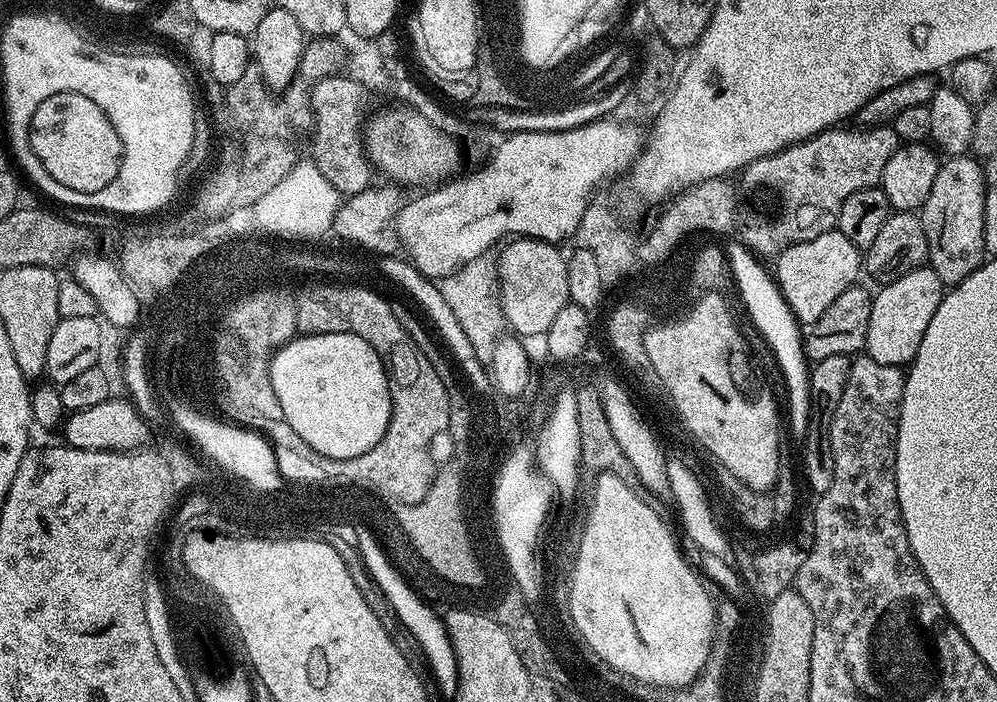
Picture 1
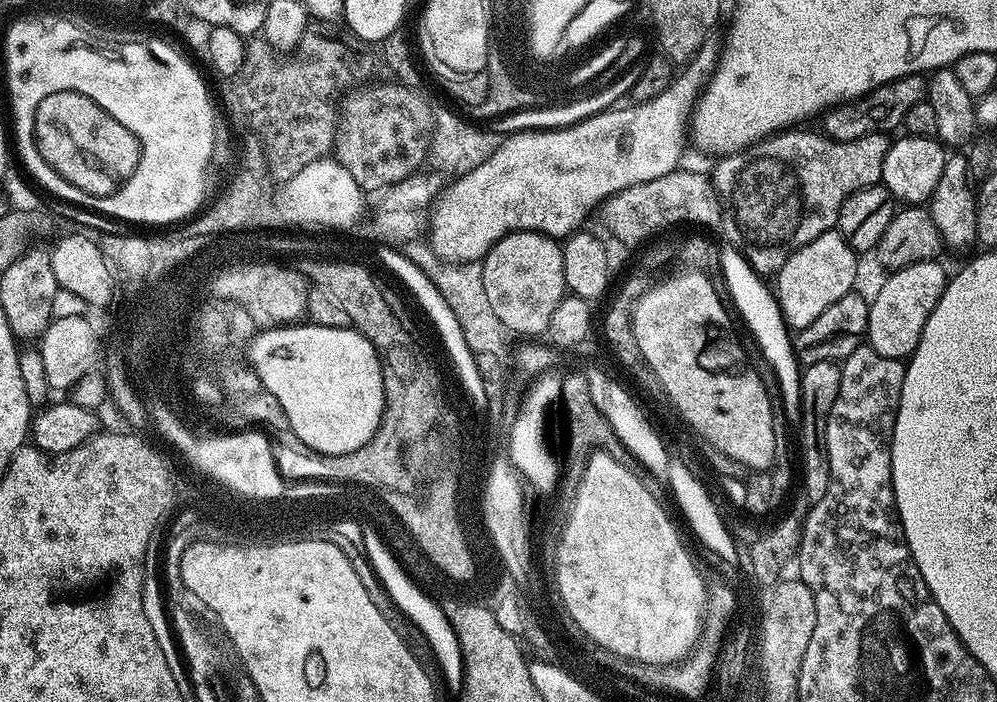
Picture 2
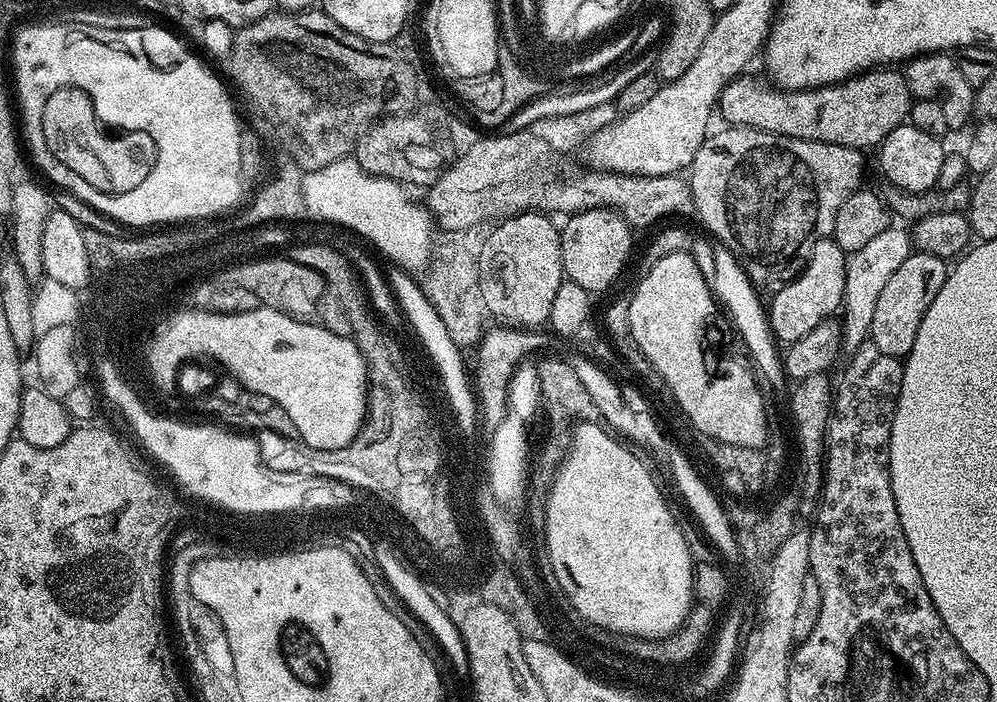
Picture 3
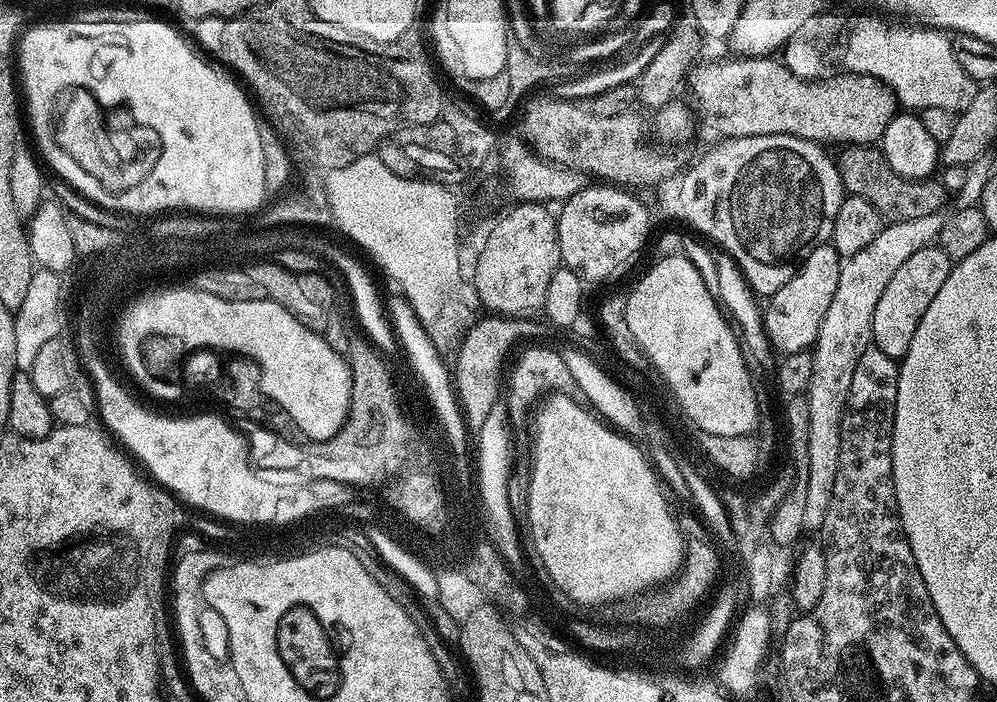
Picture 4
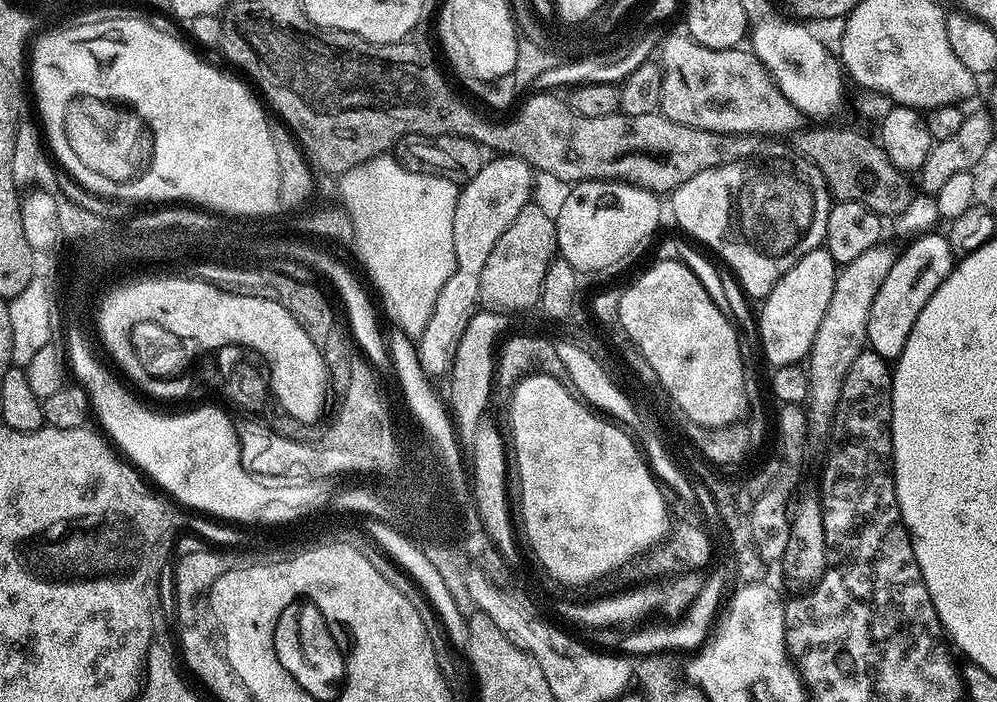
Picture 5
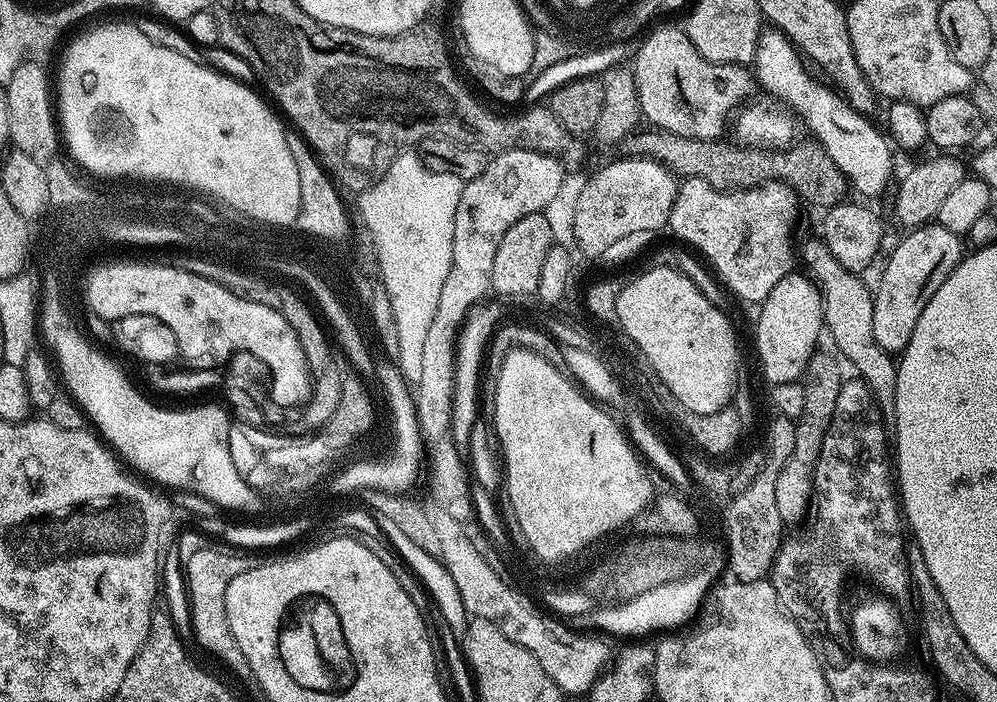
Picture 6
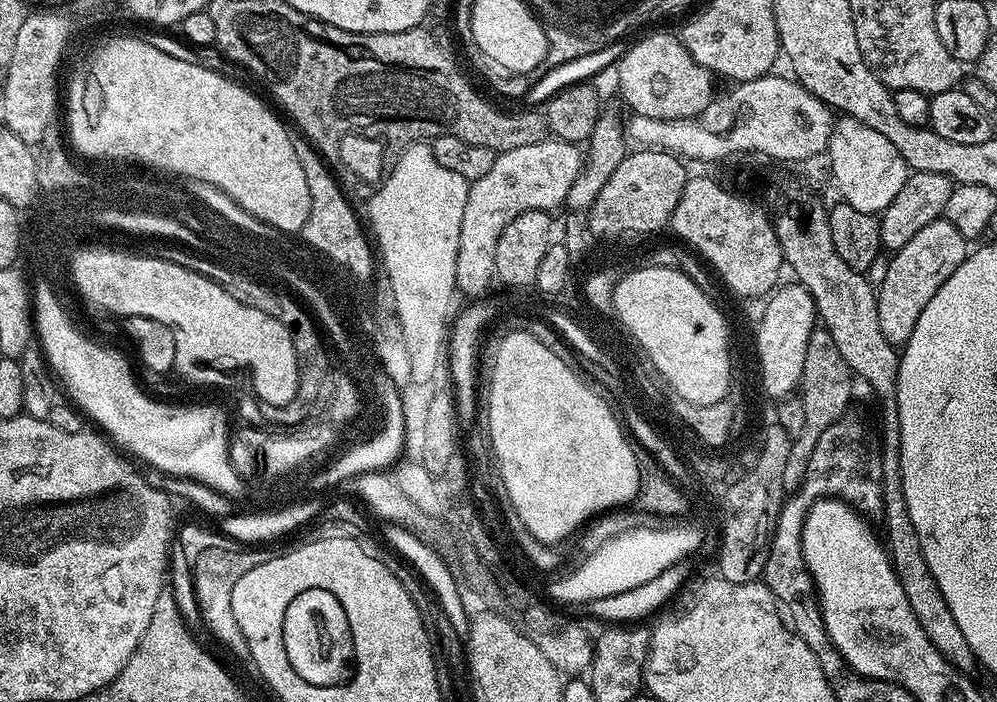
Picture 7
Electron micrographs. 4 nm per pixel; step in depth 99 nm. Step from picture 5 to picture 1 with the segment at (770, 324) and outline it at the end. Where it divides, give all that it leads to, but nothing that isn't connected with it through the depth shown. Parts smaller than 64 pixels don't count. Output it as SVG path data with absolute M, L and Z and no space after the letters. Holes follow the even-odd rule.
M839 230L823 232L818 238L810 238L806 242L791 244L775 257L774 279L783 294L790 310L801 325L807 326L818 322L823 312L828 309L834 298L842 294L842 290L853 287L862 276L862 252Z

